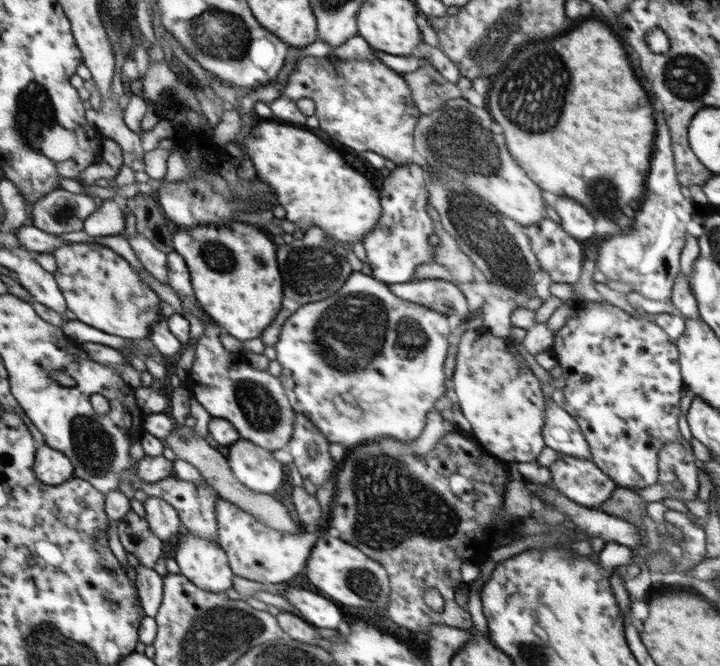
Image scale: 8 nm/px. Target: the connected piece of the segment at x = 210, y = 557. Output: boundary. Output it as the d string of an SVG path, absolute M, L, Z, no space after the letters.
M183 525L177 536L174 560L183 576L207 592L225 593L233 586L229 559L219 543L196 537Z

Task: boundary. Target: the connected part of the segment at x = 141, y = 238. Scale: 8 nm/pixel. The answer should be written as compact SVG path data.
M125 231L118 235L122 235L127 239L146 271L150 272L161 283L167 282L168 267L167 254L165 252L158 250L148 238L139 232L134 237L128 237Z

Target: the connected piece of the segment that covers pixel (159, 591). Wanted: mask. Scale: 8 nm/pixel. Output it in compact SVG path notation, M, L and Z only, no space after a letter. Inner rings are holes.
M140 564L133 569L136 573L135 585L141 608L145 612L145 616L154 618L163 598L162 578L156 569L142 567Z

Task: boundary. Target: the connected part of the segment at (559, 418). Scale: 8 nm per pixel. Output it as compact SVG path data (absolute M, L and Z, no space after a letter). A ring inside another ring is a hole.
M554 402L545 405L542 436L545 446L559 454L591 460L589 443L586 442L578 423Z

